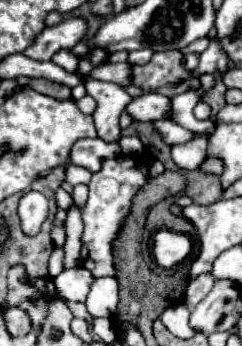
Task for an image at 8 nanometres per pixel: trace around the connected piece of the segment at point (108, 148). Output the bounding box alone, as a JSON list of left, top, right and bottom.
[70,139,120,173]

